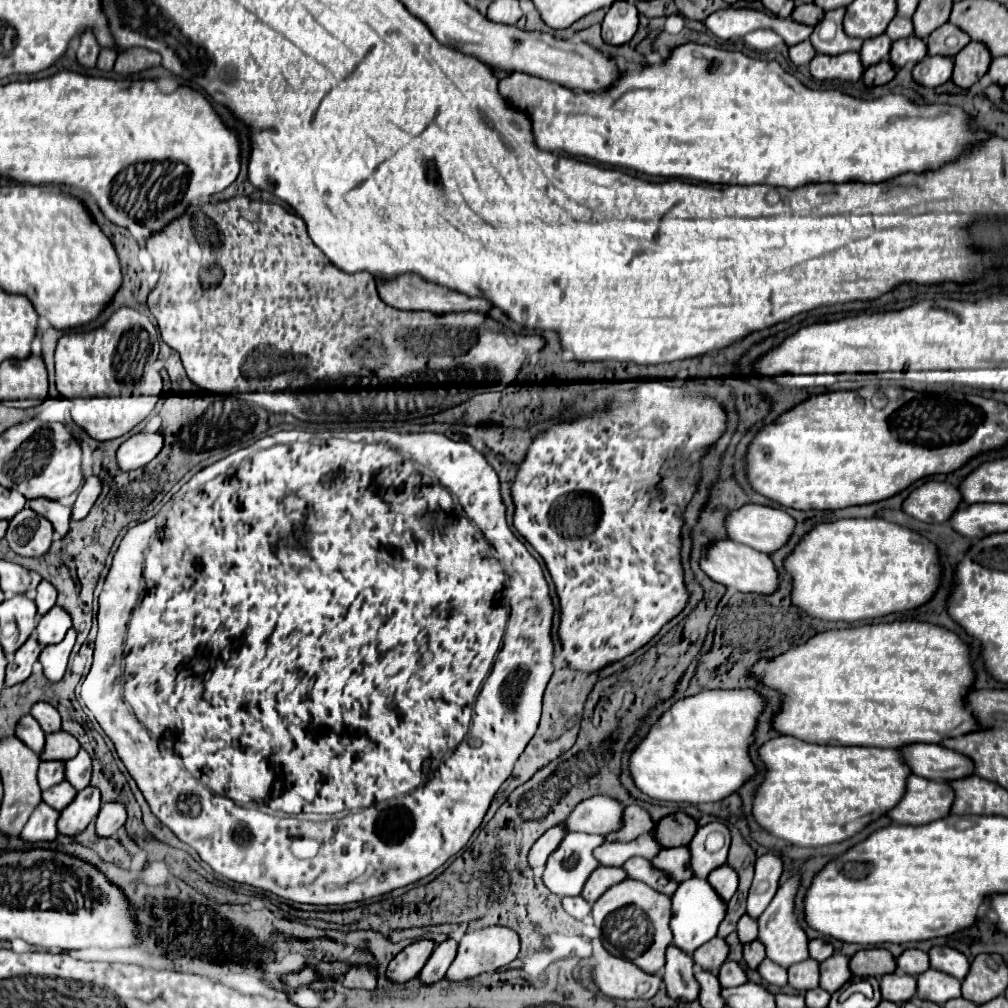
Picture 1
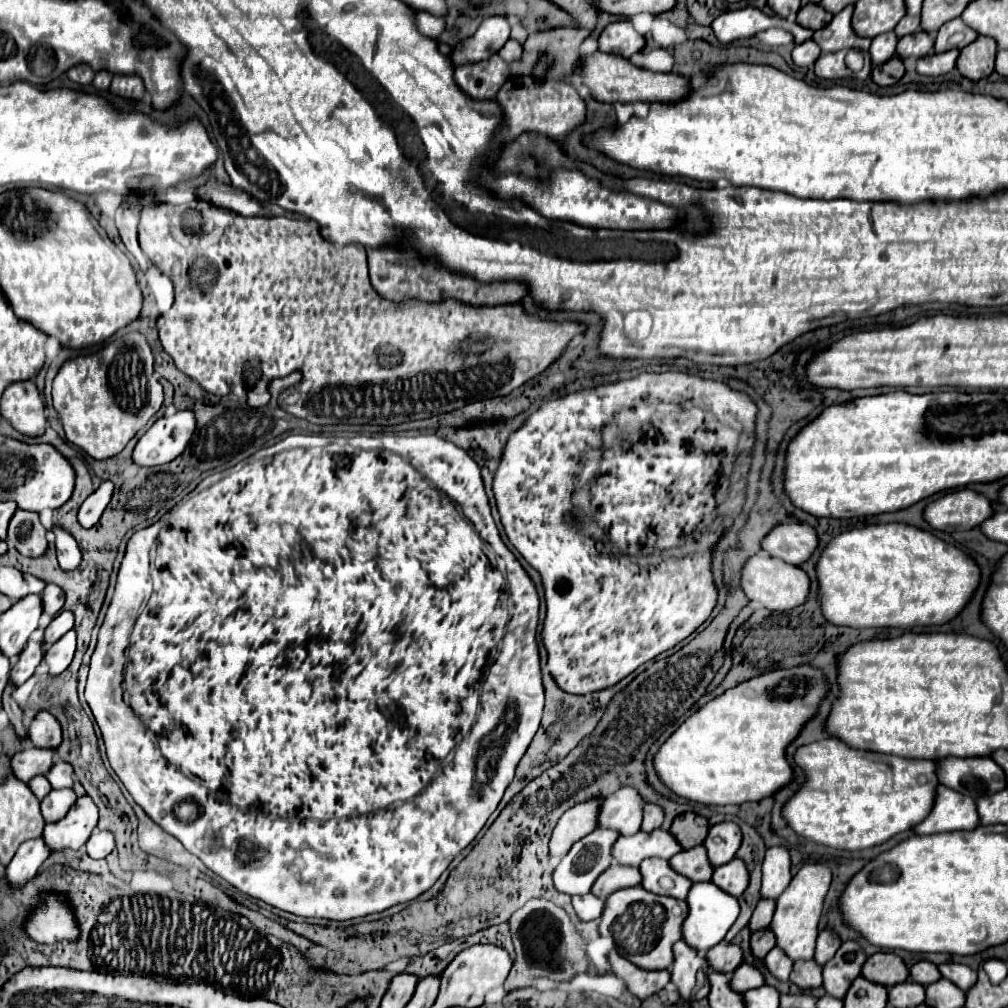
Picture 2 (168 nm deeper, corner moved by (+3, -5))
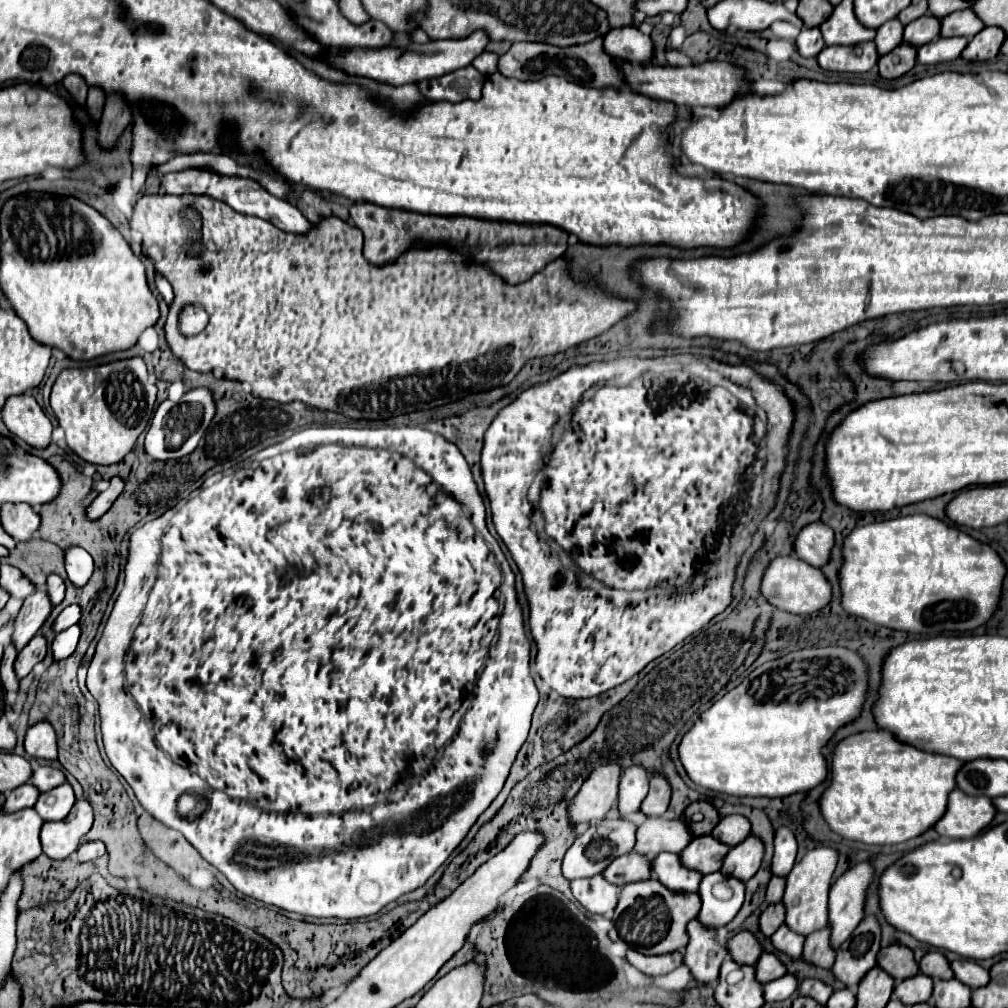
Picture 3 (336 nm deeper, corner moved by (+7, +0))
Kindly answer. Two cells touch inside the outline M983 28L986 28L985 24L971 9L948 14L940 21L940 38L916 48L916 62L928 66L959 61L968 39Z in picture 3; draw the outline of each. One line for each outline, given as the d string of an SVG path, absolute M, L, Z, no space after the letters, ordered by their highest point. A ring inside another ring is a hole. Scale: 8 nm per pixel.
M958 10L948 14L940 21L940 38L962 37L973 38L978 32L986 28L985 24L977 17L973 10Z
M962 37L937 38L937 40L929 42L929 44L916 48L916 62L928 66L959 61L961 52L963 52L967 44L968 39Z

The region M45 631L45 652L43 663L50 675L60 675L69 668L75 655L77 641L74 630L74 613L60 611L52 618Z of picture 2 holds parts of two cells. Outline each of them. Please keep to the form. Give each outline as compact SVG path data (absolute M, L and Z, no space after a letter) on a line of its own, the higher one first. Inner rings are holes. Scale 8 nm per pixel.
M68 610L60 611L55 618L52 618L49 625L43 629L45 631L45 647L56 643L65 633L74 629L74 613Z
M71 629L71 631L68 631L63 637L59 638L56 643L45 647L43 663L45 666L46 663L49 665L46 671L51 676L60 675L69 668L69 664L72 663L76 651L76 637L76 631Z

